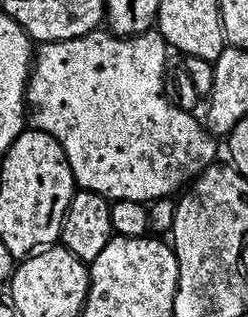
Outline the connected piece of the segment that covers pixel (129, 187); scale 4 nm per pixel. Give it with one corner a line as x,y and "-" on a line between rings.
98,28
91,31
90,34
84,34
78,38
58,42
42,42
36,47
33,65
29,72
29,85
25,88
27,118
32,129
47,132
52,138
59,140
69,161
74,183
80,189
102,194
110,200
135,200
148,204
154,202
156,198
170,197
174,193
172,190
180,191
186,184
192,183
193,179
203,173
207,167
218,161
217,146
213,143
216,142
214,135
210,134
198,119
197,123
190,111
180,110
175,104
171,104
165,94
165,71
167,69
165,53
167,53
165,37
156,28
144,30
142,34
133,34
130,38
122,38
108,29

